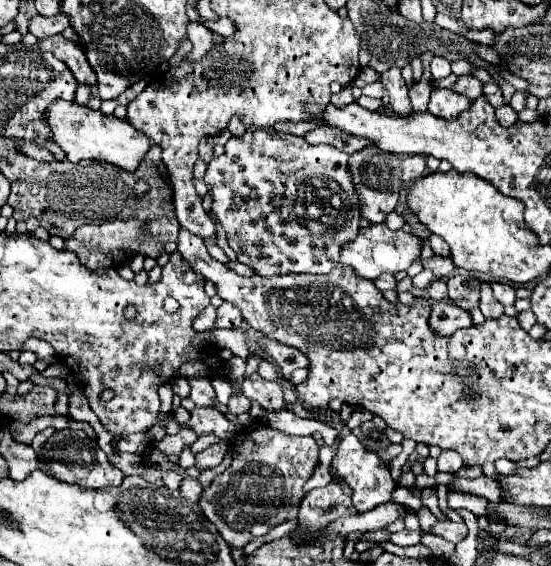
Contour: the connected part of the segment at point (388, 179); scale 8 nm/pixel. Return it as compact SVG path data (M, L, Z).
M369 146L357 154L351 154L349 166L353 170L351 174L353 174L353 182L359 194L359 202L361 202L361 216L373 224L383 224L385 216L393 212L393 208L397 206L399 188L411 180L419 180L425 174L427 162L425 162L425 156L403 158L397 154L381 152L377 146Z

